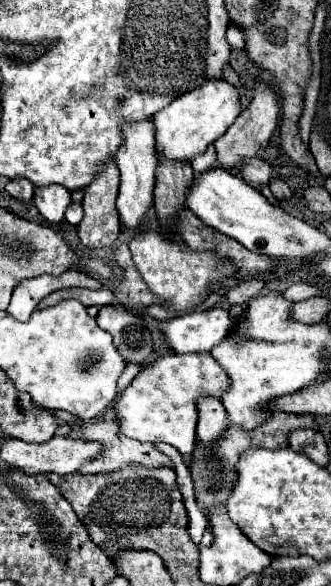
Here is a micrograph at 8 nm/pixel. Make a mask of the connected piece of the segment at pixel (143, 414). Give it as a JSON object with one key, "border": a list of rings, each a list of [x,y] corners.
{"border":[[[209,352],[169,354],[145,366],[125,388],[115,404],[121,430],[141,442],[165,442],[175,446],[183,456],[189,456],[195,446],[197,398],[201,394],[221,396],[227,388],[227,376]]]}

